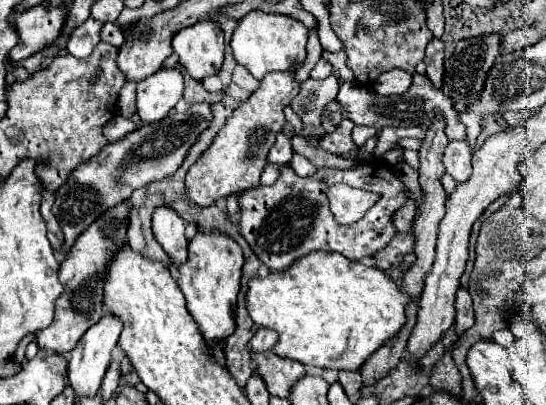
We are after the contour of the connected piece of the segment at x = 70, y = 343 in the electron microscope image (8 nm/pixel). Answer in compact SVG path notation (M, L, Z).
M118 204L112 210L108 210L104 216L100 216L94 224L90 224L80 238L74 242L74 246L68 250L66 258L60 262L58 280L64 286L64 292L54 302L54 320L48 328L42 328L36 332L36 344L40 350L54 352L54 354L66 354L70 352L82 334L94 326L102 316L102 278L106 272L106 264L110 262L112 254L124 246L126 228L128 228L128 204Z

